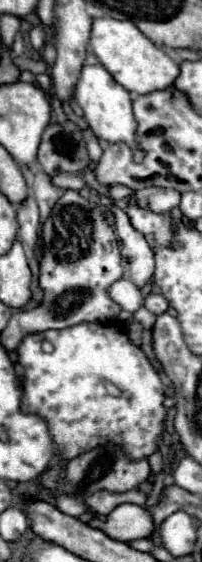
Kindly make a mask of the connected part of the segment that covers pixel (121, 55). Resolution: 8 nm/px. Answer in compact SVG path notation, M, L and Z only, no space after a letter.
M111 17L95 19L89 45L101 65L105 65L105 69L113 75L113 79L131 93L145 95L159 89L167 89L175 83L179 75L179 65L161 47L147 39L133 21L117 21Z

